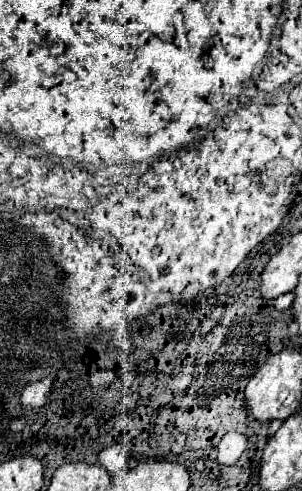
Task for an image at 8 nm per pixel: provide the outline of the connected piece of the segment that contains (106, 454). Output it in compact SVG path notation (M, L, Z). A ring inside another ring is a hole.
M112 444L110 448L102 450L100 456L98 456L98 462L100 462L110 474L128 472L128 452L124 450L122 444Z

